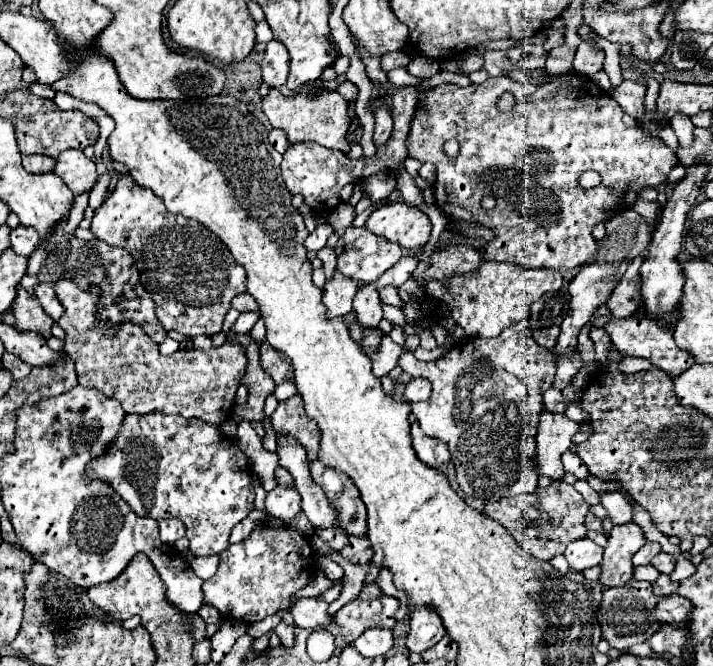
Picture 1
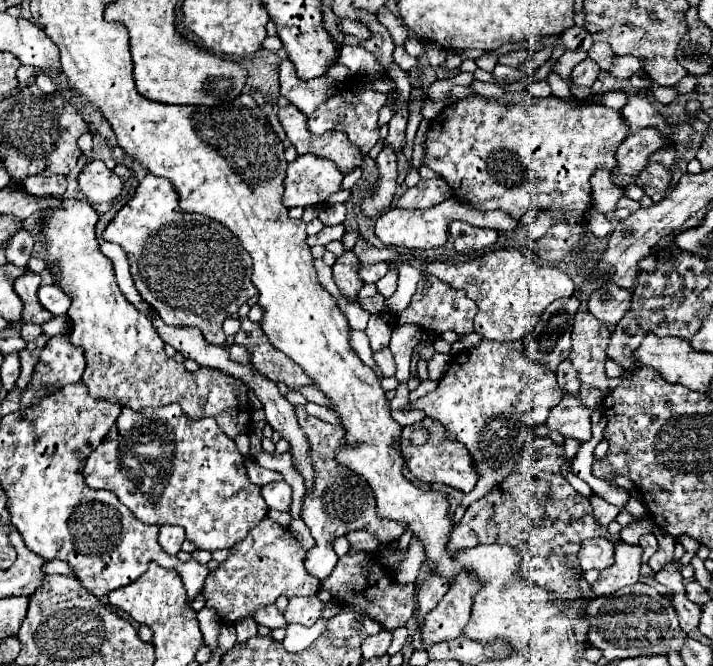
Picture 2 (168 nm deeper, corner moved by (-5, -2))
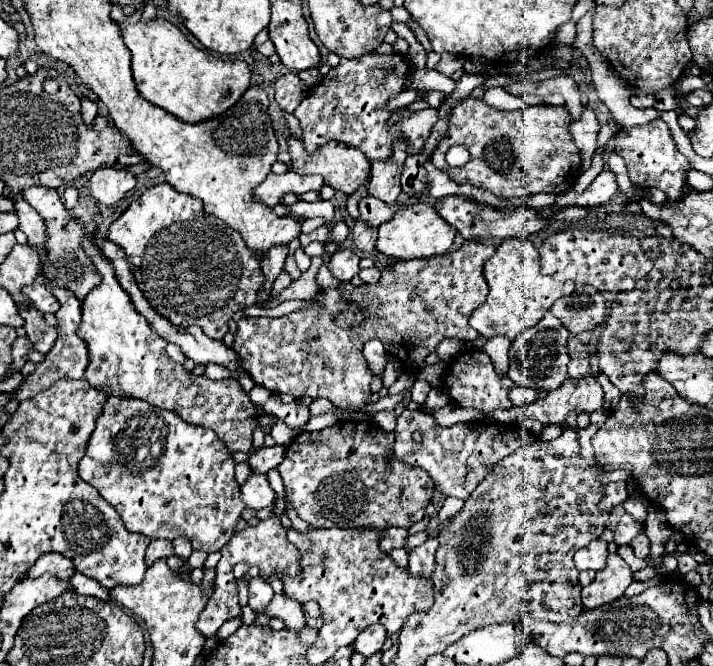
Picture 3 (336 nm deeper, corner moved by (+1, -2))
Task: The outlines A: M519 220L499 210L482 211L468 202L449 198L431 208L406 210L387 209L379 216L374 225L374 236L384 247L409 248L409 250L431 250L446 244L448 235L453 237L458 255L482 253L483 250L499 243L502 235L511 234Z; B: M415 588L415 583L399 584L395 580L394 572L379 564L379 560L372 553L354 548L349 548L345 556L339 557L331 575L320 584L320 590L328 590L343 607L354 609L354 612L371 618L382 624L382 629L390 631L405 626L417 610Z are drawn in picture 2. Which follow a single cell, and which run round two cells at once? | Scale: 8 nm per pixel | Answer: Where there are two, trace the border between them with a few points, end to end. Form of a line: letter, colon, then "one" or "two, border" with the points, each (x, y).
A: two, border (449, 234), (449, 224), (454, 219), (463, 219), (475, 226), (492, 227), (501, 235)
B: one

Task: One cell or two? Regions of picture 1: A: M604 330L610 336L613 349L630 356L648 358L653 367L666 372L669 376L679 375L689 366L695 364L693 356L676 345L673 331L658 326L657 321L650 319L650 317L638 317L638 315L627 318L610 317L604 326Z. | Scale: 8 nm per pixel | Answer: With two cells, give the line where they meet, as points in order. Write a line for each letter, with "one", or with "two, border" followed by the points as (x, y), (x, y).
A: one

